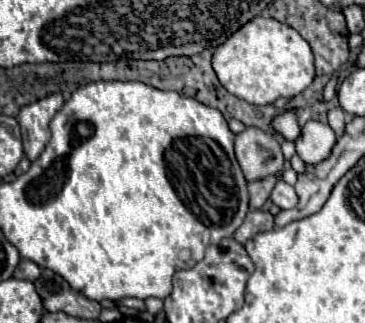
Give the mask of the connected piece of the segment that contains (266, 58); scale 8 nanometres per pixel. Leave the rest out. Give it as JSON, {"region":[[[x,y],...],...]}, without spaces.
{"region":[[[256,16],[222,42],[212,56],[212,68],[220,84],[248,104],[274,104],[280,96],[294,98],[314,80],[314,54],[308,42],[288,24],[270,16]]]}

